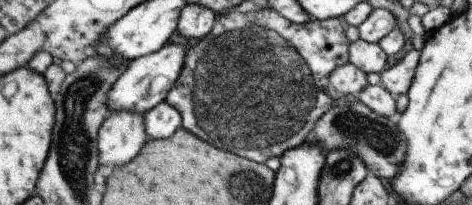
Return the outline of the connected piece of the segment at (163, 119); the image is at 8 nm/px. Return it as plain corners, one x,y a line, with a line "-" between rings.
162,100
143,113
143,122
147,141
170,137
181,126
181,115
174,107
170,107
165,100

